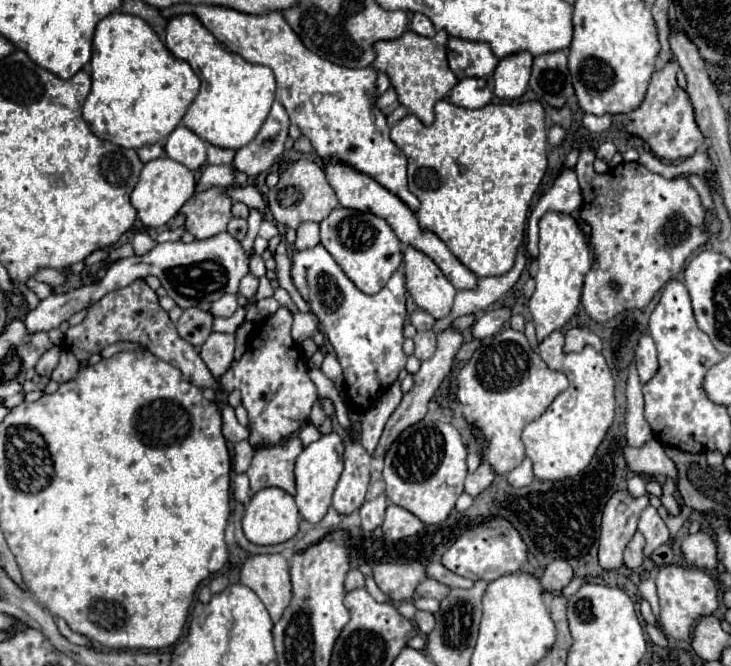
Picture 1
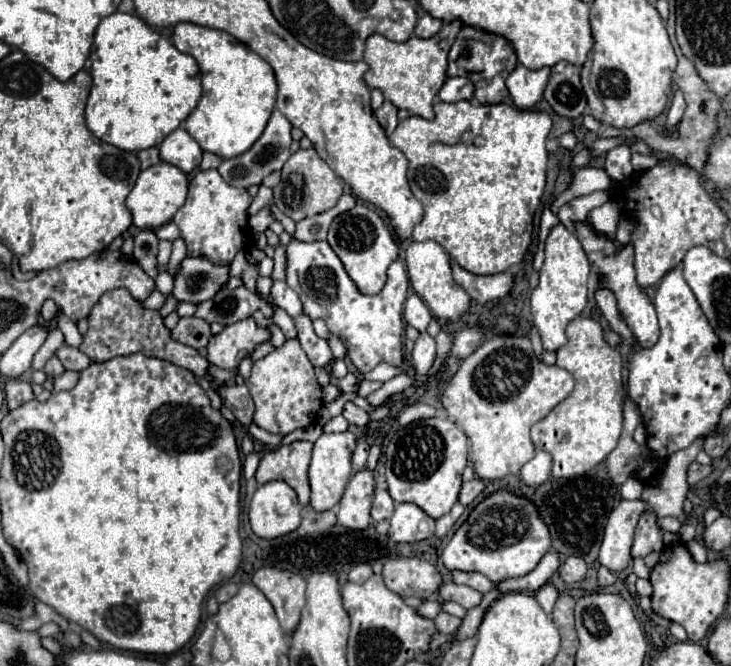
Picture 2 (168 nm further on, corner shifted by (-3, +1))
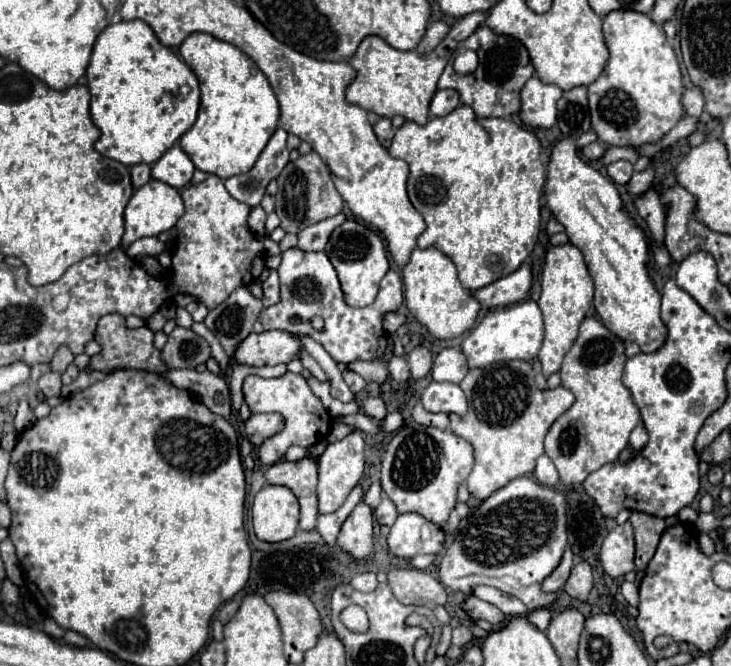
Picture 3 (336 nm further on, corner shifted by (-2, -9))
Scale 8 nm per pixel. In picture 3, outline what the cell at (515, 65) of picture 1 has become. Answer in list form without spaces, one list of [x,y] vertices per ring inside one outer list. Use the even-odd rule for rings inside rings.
[[[530,77],[520,91],[520,119],[528,127],[550,129],[556,123],[556,101],[560,99],[562,89],[556,85],[540,83],[536,77]]]

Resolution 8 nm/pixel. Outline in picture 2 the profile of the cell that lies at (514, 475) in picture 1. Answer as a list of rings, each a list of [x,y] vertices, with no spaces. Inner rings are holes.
[[[537,451],[537,455],[521,469],[525,485],[541,485],[551,475],[551,453]]]

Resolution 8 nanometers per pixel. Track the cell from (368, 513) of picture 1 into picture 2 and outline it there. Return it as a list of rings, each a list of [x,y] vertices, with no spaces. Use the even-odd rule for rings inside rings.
[[[375,491],[375,501],[373,501],[373,509],[371,509],[373,521],[389,519],[393,515],[393,509],[395,509],[395,503],[393,503],[389,491]]]

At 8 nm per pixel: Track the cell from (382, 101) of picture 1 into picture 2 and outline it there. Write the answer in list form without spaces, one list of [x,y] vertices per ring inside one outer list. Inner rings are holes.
[[[385,101],[385,103],[375,111],[375,117],[377,117],[379,125],[383,127],[385,135],[389,137],[389,135],[395,131],[395,127],[397,127],[397,107],[395,107],[393,103]]]

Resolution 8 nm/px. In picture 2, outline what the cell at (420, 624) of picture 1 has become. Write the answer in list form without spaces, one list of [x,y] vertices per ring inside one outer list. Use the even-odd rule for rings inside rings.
[[[441,611],[437,615],[437,619],[435,619],[435,625],[437,625],[439,633],[455,633],[455,629],[459,629],[459,625],[461,625],[461,619],[453,617],[453,615],[445,613],[445,611]]]

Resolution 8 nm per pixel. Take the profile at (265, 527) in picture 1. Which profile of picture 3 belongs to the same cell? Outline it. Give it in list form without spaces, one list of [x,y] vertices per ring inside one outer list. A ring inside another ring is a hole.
[[[264,485],[252,505],[254,533],[260,541],[278,543],[294,537],[298,529],[298,499],[288,487]]]

